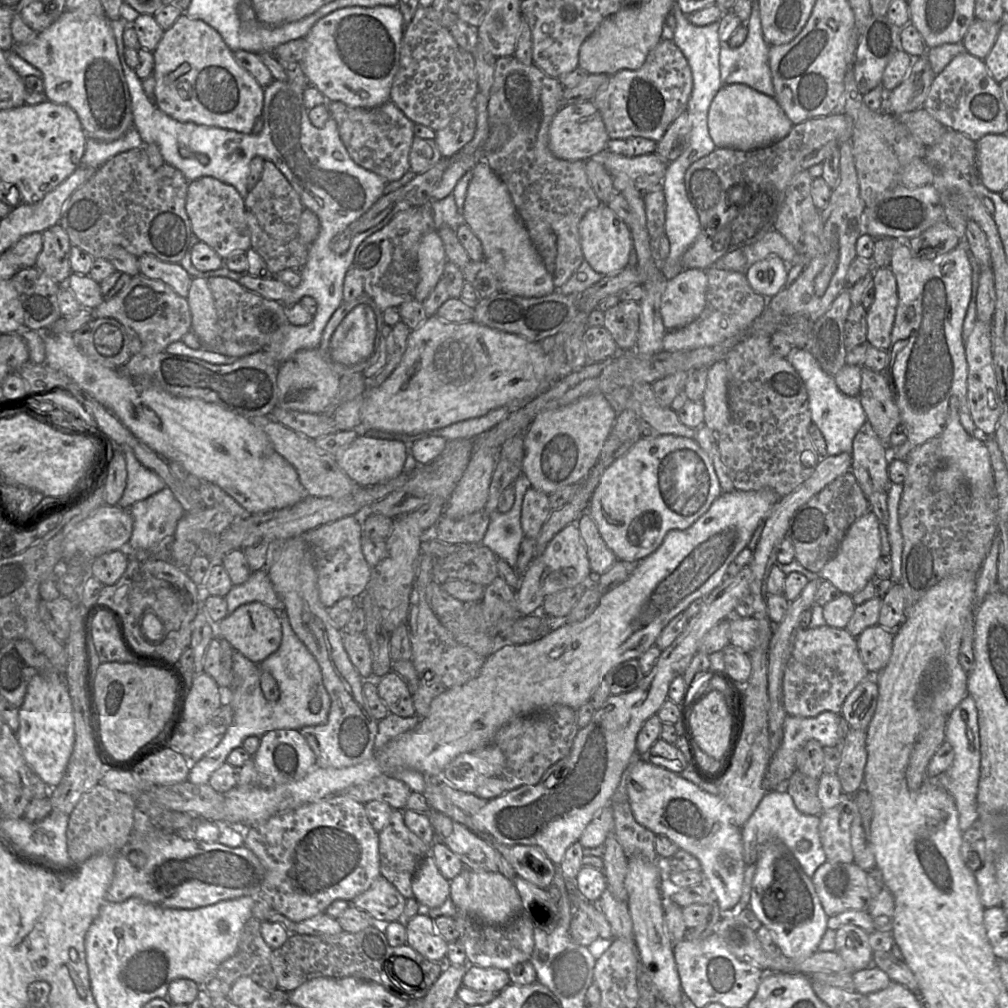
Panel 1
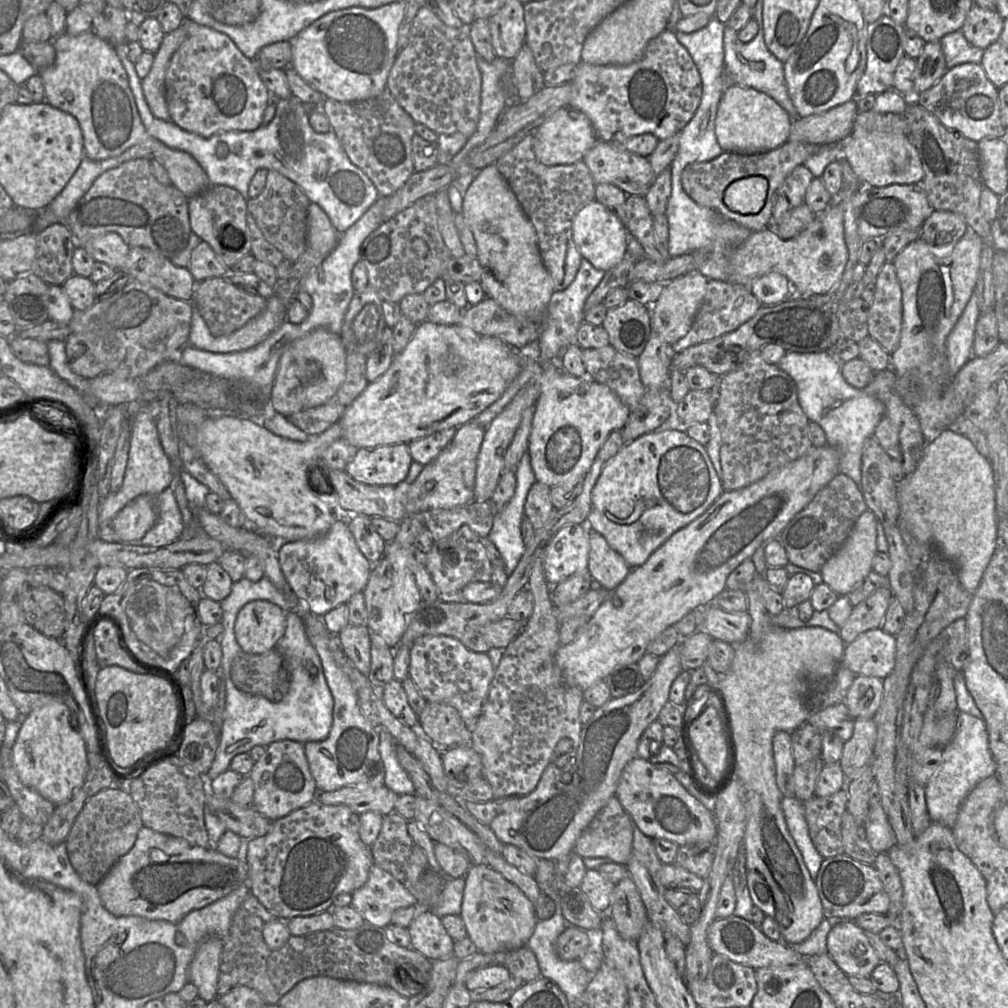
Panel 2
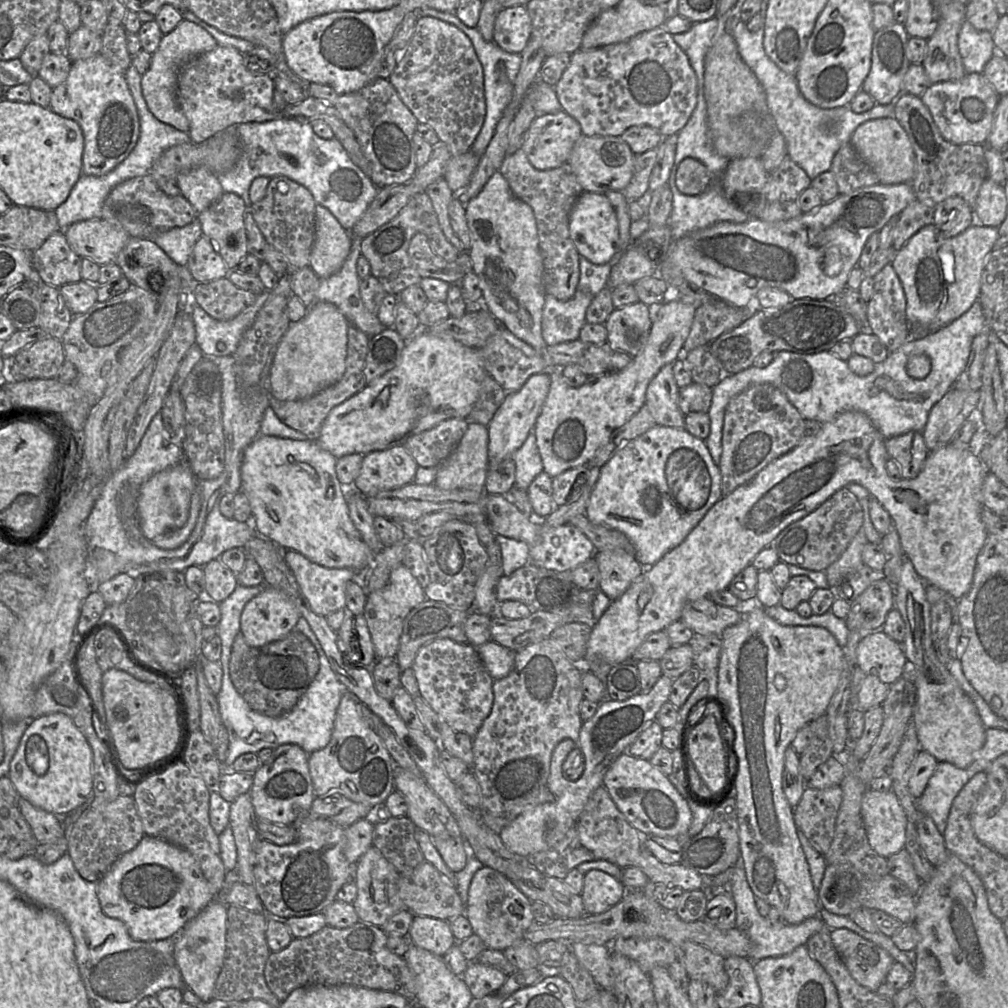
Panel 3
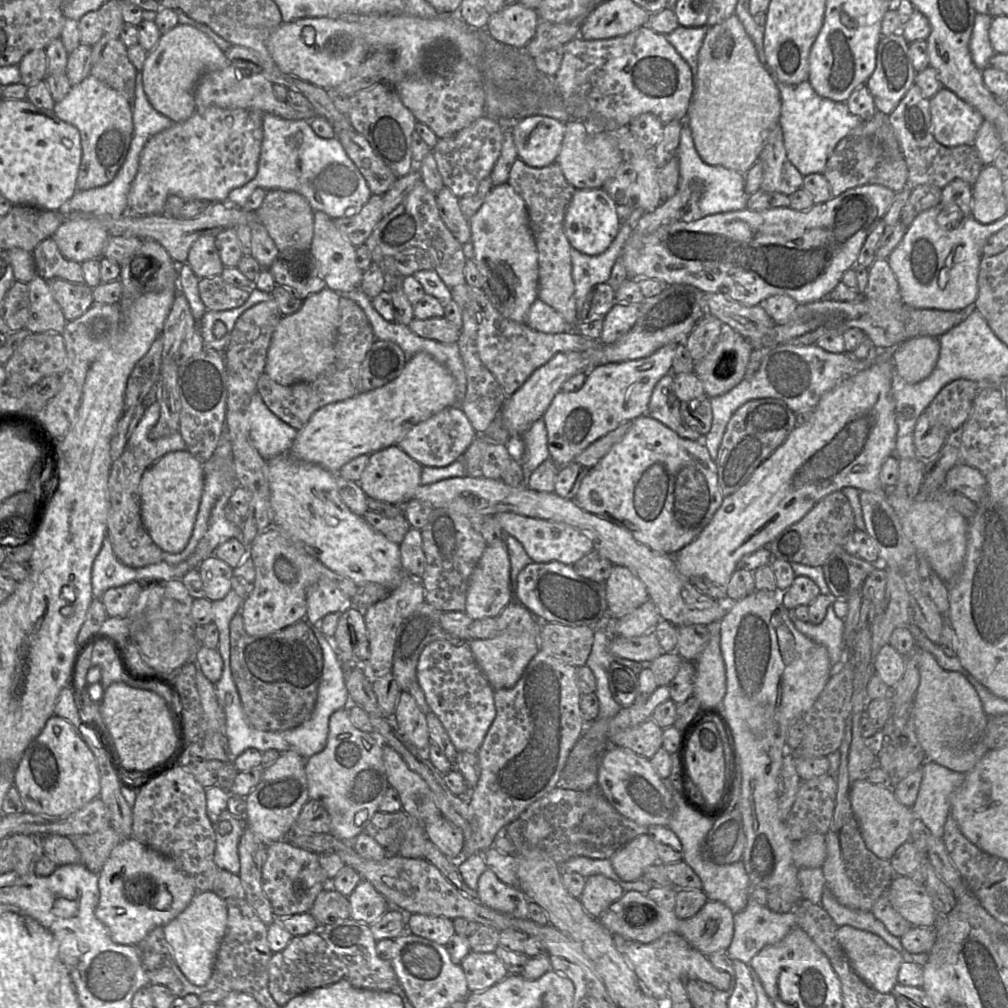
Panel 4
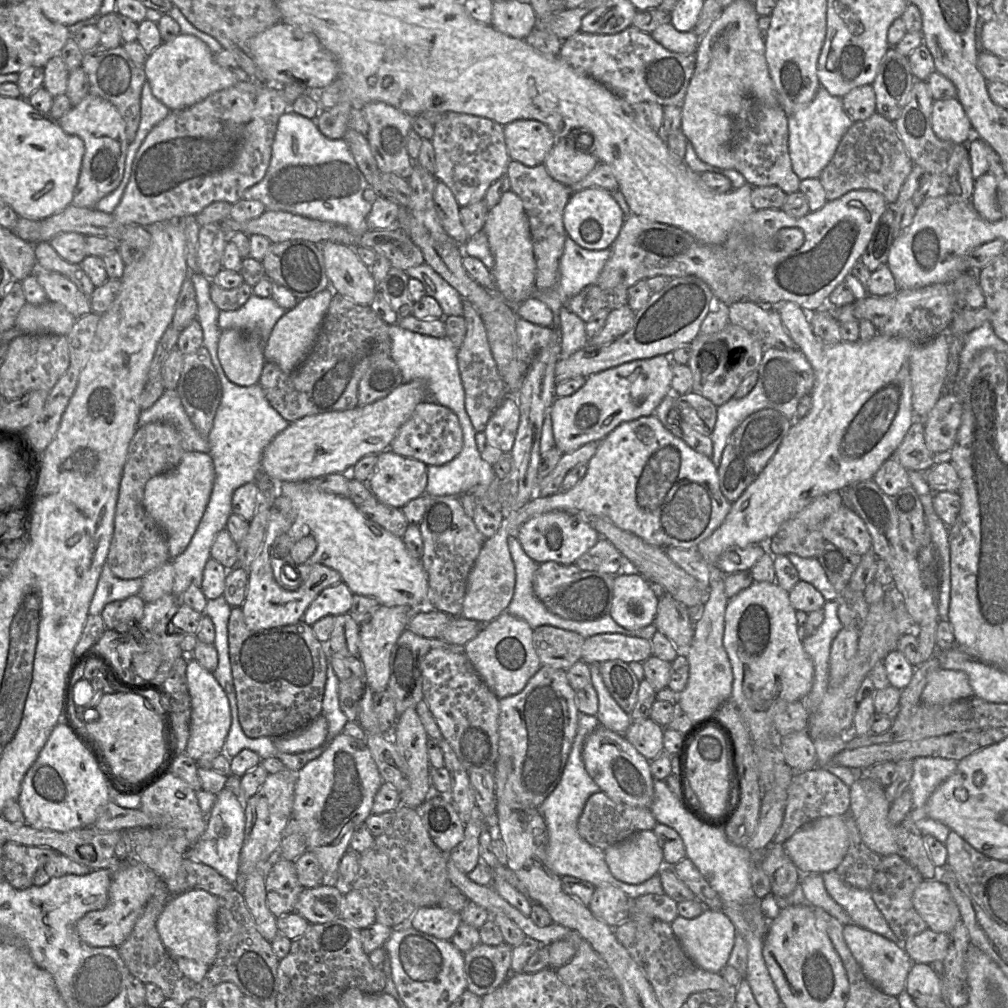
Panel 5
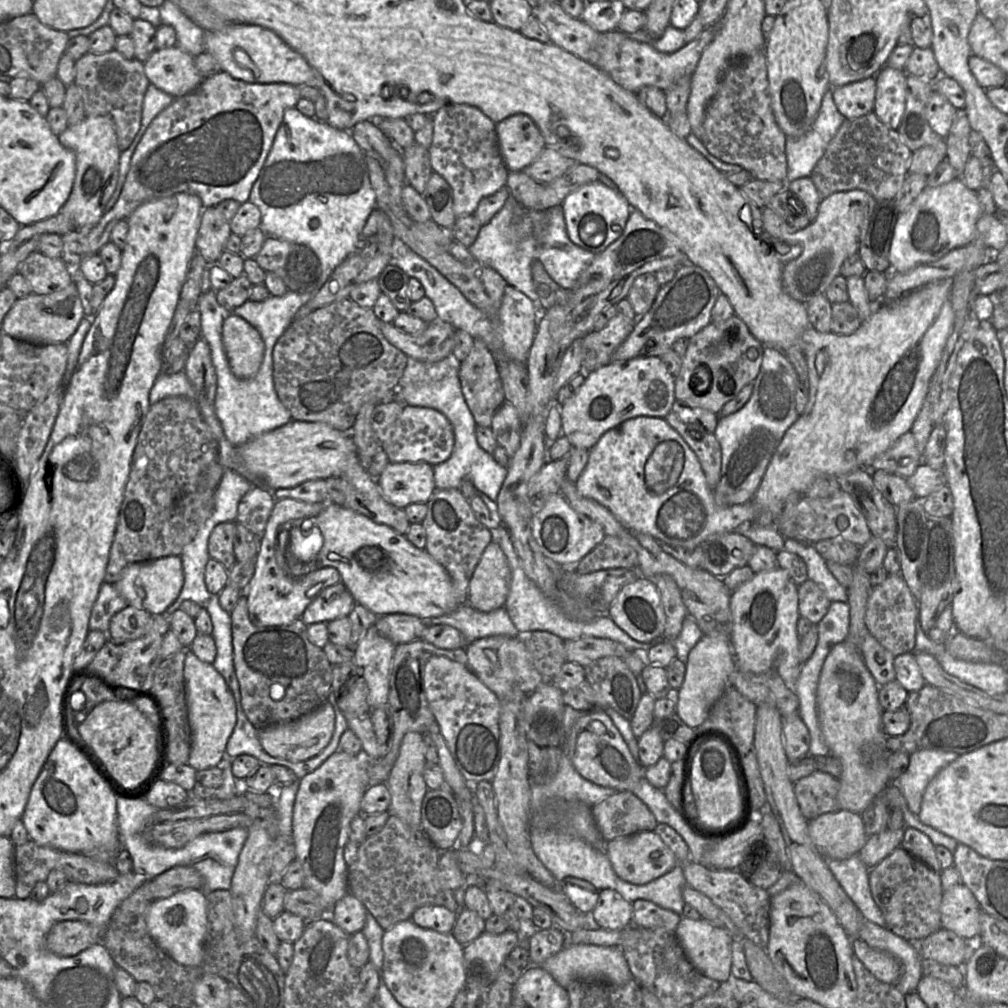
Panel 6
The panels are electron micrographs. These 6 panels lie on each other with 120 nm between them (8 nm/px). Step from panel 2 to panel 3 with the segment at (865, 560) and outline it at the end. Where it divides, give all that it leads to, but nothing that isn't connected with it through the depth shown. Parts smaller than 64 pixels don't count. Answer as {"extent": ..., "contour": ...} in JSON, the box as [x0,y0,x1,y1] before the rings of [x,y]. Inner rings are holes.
{"extent":[825,526,868,589],"contour":[[[862,526],[842,555],[825,570],[830,589],[840,584],[847,575],[864,565],[862,550],[867,542],[868,540]]]}

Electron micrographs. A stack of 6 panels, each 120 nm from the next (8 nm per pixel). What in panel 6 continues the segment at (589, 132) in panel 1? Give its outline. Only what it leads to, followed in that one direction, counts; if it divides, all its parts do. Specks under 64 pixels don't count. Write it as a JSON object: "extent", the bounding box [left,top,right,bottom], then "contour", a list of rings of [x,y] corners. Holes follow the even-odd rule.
{"extent":[496,114,546,171],"contour":[[[514,114],[496,124],[500,155],[509,171],[523,171],[546,148],[536,123],[526,114]]]}

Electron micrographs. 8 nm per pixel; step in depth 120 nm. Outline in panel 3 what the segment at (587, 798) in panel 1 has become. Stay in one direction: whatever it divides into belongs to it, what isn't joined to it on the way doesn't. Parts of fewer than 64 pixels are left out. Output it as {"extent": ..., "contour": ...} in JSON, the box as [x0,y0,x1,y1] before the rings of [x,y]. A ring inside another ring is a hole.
{"extent":[499,674,673,857],"contour":[[[662,674],[648,692],[640,692],[624,701],[604,699],[599,703],[596,713],[582,723],[580,730],[577,747],[584,755],[585,768],[577,780],[565,778],[562,772],[566,756],[574,749],[573,740],[564,739],[556,745],[552,752],[547,781],[547,787],[554,794],[555,800],[529,807],[501,830],[499,836],[511,852],[527,857],[548,850],[561,840],[571,827],[576,826],[591,794],[603,785],[604,775],[612,763],[628,751],[645,727],[656,720],[662,705],[669,701],[673,680]]]}

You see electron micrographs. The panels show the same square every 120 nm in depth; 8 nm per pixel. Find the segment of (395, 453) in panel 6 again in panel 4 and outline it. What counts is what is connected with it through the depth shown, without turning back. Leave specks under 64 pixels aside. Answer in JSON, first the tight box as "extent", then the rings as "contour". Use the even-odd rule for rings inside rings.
{"extent":[397,406,476,467],"contour":[[[450,406],[413,426],[397,444],[421,466],[445,467],[462,457],[476,436],[460,406]]]}

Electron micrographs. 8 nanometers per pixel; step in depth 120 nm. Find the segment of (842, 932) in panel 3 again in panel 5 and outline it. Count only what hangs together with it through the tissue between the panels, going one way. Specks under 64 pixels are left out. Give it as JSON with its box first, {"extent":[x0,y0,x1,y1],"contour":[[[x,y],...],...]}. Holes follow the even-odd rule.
{"extent":[843,924,913,996],"contour":[[[854,924],[843,927],[843,938],[864,975],[873,986],[891,996],[898,996],[905,991],[907,975],[913,962],[903,948]]]}

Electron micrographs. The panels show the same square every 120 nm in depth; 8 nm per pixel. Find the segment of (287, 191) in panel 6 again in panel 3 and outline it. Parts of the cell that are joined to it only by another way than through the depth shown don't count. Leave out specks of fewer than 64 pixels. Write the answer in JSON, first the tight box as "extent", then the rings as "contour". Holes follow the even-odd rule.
{"extent":[217,118,379,231],"contour":[[[278,118],[238,124],[237,130],[243,142],[243,153],[230,171],[217,178],[224,192],[240,196],[248,210],[252,205],[249,189],[255,178],[286,176],[306,187],[316,204],[337,215],[343,228],[351,231],[377,195],[379,188],[354,164],[339,140],[319,137],[308,122]]]}

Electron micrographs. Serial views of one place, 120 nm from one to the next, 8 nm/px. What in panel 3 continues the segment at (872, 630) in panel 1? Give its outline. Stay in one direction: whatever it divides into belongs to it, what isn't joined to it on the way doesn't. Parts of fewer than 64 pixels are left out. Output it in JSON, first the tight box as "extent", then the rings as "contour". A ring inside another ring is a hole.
{"extent":[856,630,907,685],"contour":[[[882,630],[866,634],[856,650],[857,667],[866,675],[877,676],[887,685],[893,684],[907,671],[903,645]]]}

